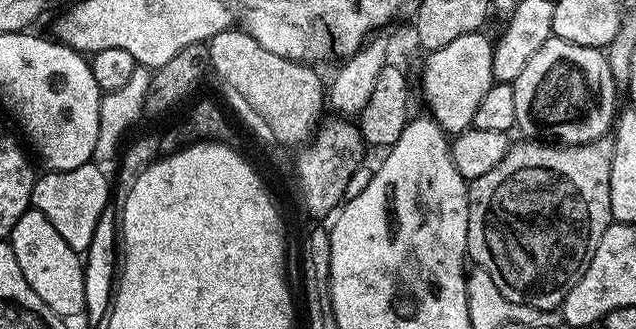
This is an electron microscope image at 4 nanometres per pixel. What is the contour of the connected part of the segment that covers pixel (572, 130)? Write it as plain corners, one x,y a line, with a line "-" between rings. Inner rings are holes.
553,36
545,40
541,48
537,48
537,53
530,58
529,64
525,64
521,76
517,76
513,85
515,88
513,100
517,103
516,127
527,133
524,135
546,140
551,144
561,146
589,144
604,137
612,129
617,117
617,105
615,106
617,83
607,63
606,53
597,46
569,44
569,40

